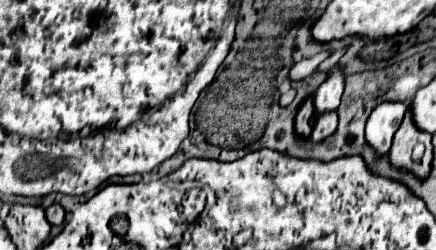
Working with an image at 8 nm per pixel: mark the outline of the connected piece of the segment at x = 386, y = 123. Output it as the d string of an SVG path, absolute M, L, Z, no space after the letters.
M386 102L380 104L366 122L366 144L382 158L388 154L392 136L400 128L400 122L406 114L404 102Z

